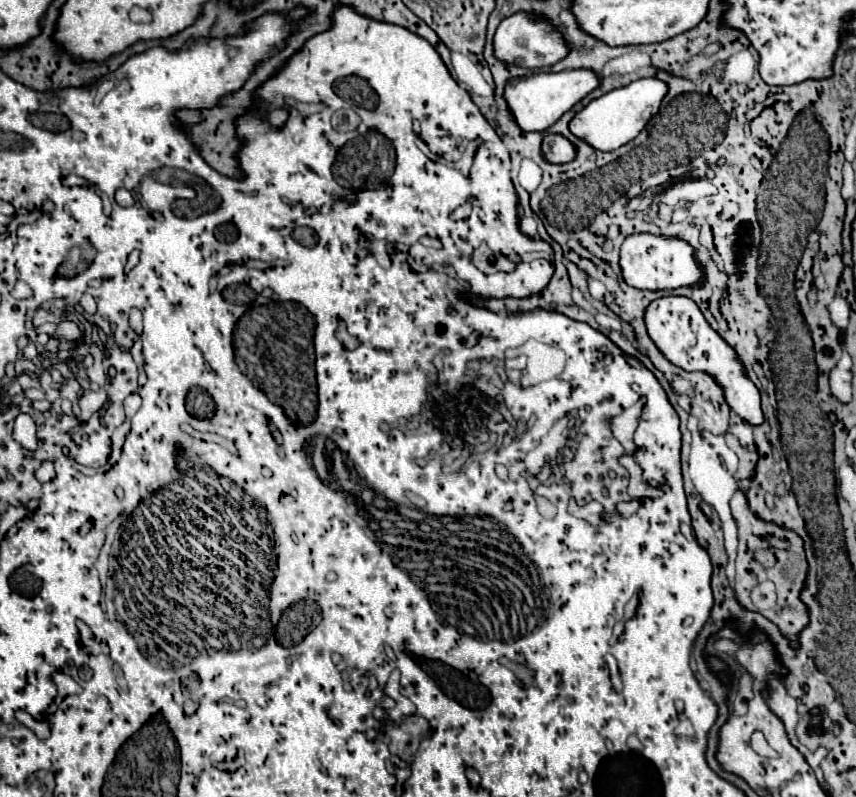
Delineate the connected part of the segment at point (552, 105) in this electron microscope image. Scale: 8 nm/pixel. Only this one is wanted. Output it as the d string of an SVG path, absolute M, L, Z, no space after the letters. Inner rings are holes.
M573 69L561 73L535 73L527 77L515 77L507 81L503 99L511 117L523 131L547 131L565 111L579 103L587 93L599 85L599 79L589 69Z

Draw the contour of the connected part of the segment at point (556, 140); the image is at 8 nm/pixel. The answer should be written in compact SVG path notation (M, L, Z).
M543 133L543 159L551 163L569 163L575 157L575 147L561 135Z

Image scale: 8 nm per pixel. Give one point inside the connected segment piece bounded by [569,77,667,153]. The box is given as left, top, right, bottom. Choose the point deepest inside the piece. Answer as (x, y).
(613, 119)

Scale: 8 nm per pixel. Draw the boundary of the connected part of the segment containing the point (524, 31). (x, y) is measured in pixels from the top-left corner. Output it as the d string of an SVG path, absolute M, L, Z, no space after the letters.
M515 13L507 19L501 21L501 25L495 31L493 37L493 53L499 57L499 61L507 65L519 65L525 69L535 69L535 67L549 67L563 59L567 55L569 47L563 41L563 37L543 21L533 21L525 13Z

